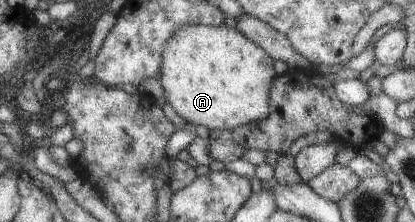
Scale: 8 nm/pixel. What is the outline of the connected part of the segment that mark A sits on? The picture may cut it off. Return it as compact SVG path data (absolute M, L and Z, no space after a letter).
M183 24L164 41L161 77L158 80L165 92L166 101L185 122L203 126L207 130L216 129L225 135L235 127L265 119L269 113L269 87L275 76L273 60L269 54L235 28L227 27L225 24Z

